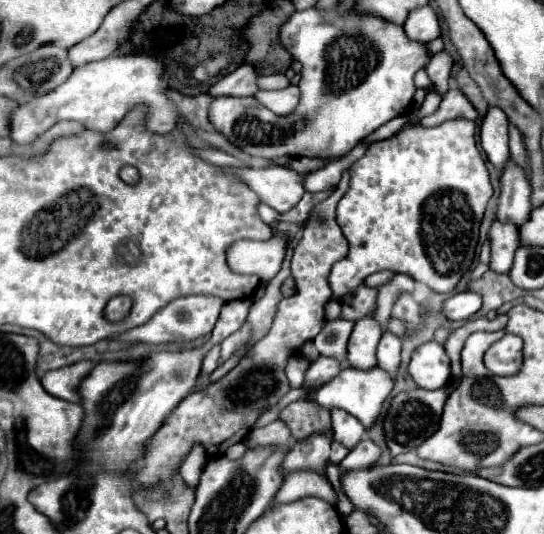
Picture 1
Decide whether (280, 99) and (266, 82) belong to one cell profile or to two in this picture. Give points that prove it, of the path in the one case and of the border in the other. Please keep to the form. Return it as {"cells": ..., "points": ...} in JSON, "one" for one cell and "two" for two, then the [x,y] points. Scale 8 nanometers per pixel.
{"cells":"two","points":[[259,89],[284,89],[291,85]]}

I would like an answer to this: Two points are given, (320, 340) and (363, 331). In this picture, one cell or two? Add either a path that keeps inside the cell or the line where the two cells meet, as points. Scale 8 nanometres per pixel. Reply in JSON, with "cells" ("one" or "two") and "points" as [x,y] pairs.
{"cells":"two","points":[[345,362],[348,353],[348,342],[352,330],[354,329],[355,323]]}

